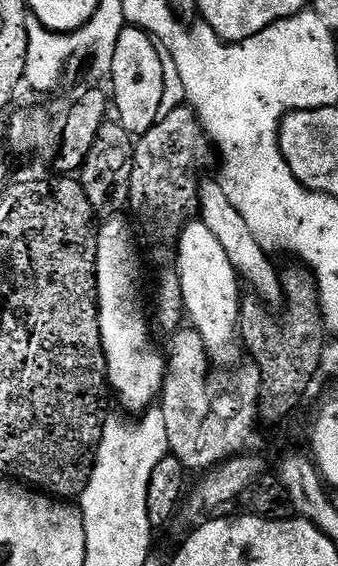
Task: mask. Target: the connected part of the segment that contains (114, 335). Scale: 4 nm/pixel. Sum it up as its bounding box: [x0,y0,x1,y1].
[95,218,167,412]

